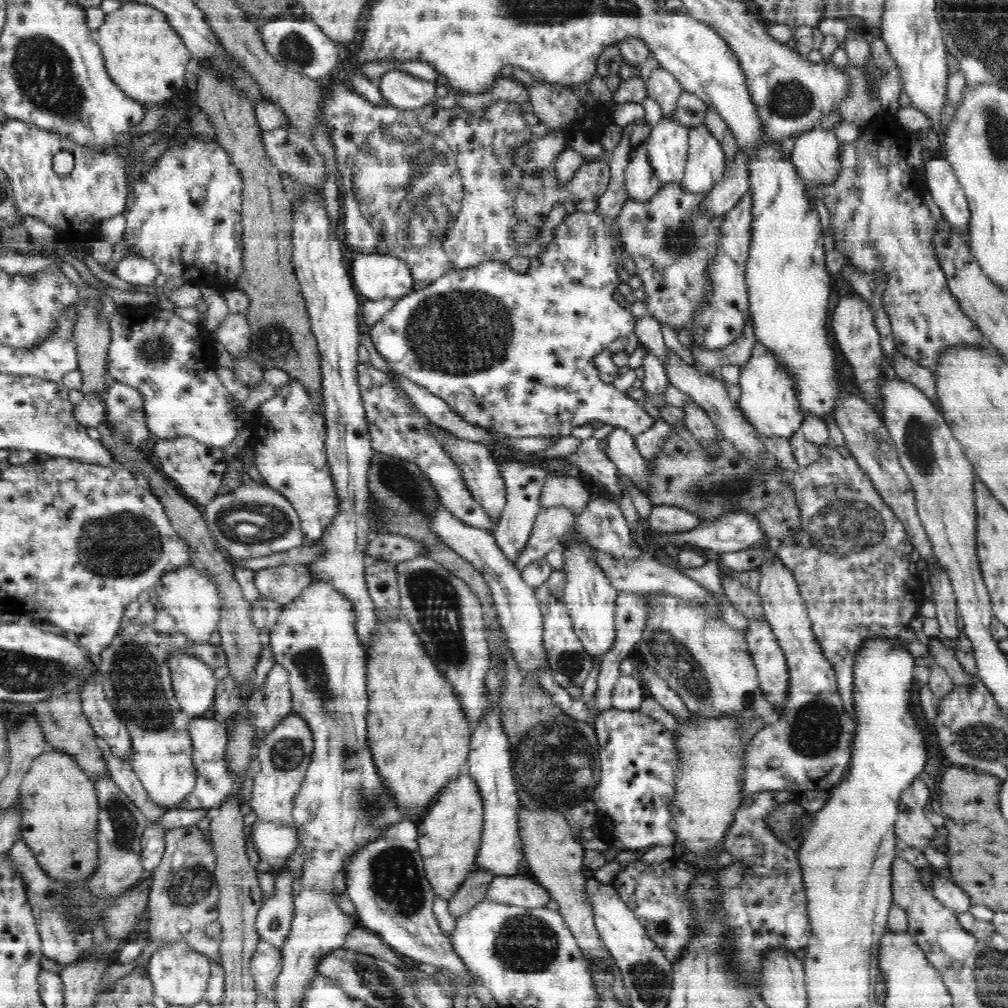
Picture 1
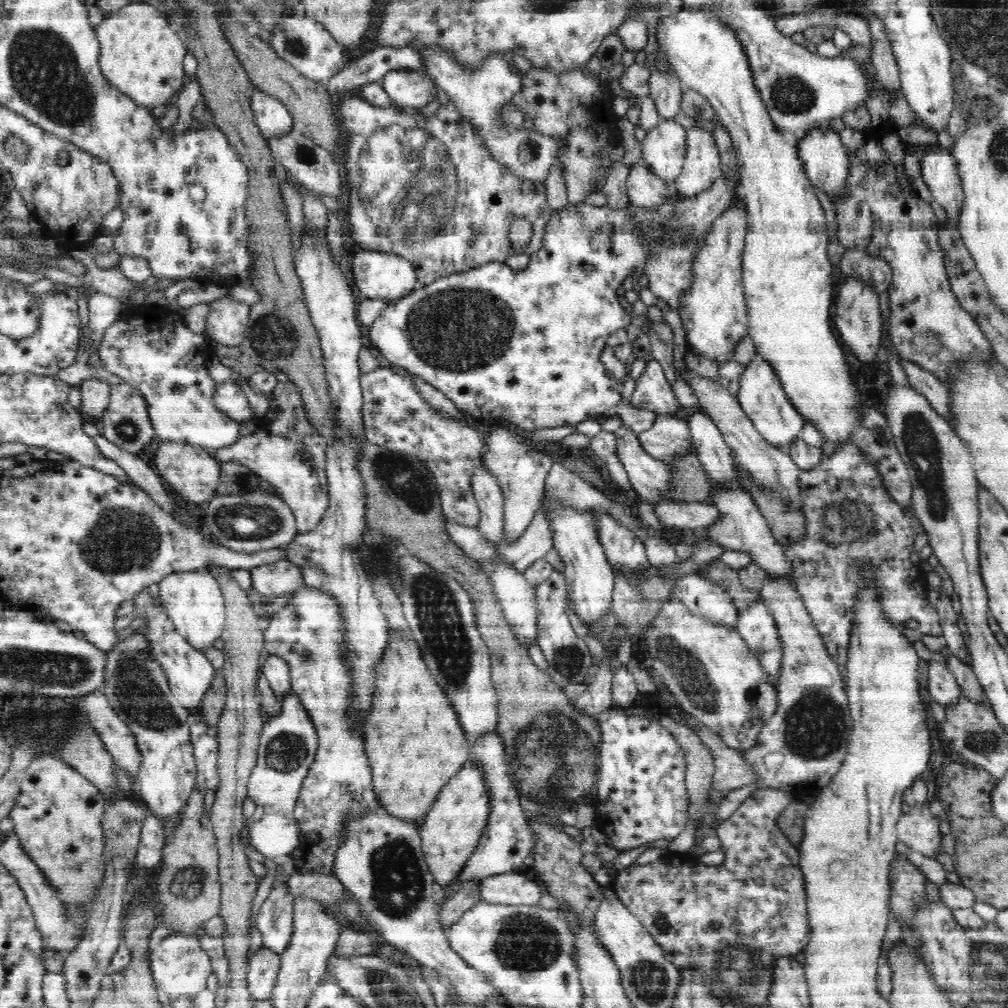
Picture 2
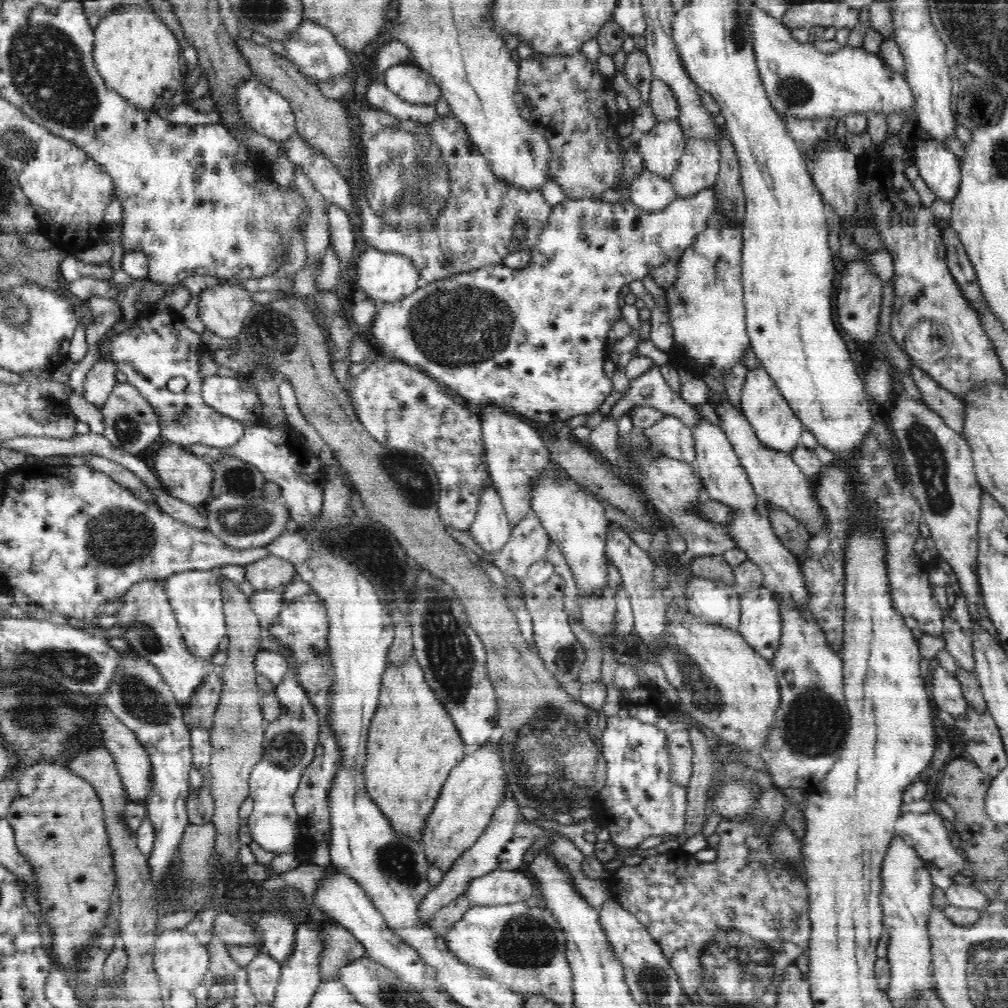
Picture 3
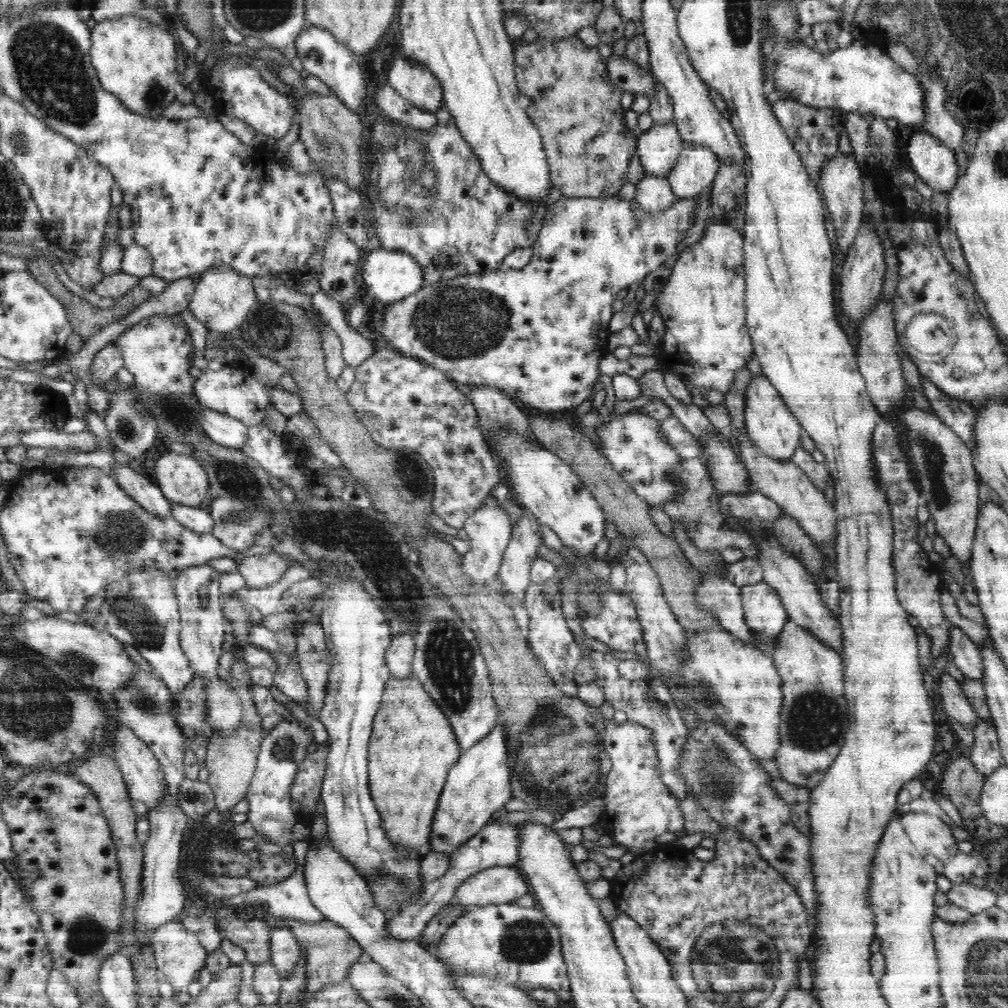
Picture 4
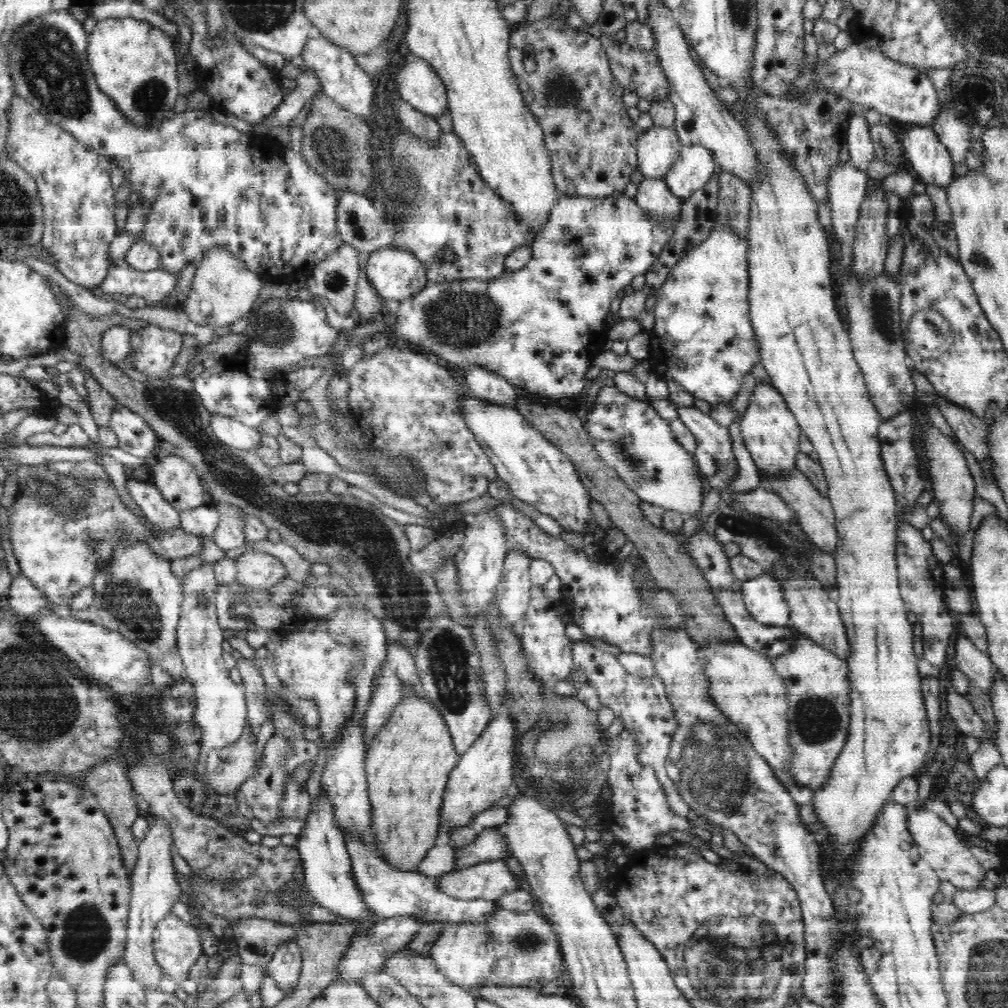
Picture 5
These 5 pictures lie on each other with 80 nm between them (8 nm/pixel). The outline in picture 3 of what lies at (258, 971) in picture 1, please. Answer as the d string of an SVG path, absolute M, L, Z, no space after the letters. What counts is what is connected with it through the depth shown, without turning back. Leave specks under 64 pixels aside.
M260 952L245 968L251 992L258 1003L272 1003L276 996L282 964L266 952Z

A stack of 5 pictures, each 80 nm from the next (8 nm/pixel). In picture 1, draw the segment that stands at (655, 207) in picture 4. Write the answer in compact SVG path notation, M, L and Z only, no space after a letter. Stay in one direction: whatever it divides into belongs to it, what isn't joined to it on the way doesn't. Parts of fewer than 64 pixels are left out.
M644 144L636 148L631 154L630 162L626 170L626 193L632 200L649 200L664 185L656 177L650 162L648 161L647 150Z

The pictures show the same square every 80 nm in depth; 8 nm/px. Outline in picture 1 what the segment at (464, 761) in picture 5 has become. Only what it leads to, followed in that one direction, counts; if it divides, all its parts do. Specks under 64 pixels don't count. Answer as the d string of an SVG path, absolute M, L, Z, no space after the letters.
M468 774L458 775L440 792L437 802L418 819L418 844L421 859L424 860L425 878L435 895L442 896L448 902L454 898L456 891L462 886L464 879L475 867L477 852L480 848L481 834L484 824L484 803L478 785Z

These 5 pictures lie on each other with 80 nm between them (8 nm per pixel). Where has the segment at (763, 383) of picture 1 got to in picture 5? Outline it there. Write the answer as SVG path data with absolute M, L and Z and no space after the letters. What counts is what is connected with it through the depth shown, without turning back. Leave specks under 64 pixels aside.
M758 382L756 388L753 388L748 408L740 419L740 428L744 446L753 456L758 474L762 469L775 473L796 467L801 428L784 397L771 384Z

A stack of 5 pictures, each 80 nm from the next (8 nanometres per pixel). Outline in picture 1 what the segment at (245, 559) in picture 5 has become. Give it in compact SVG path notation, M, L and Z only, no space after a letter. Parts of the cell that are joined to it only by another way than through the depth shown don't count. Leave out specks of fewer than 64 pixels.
M285 564L276 565L270 568L263 568L255 571L256 588L260 590L260 595L266 598L269 603L271 600L280 604L280 608L285 608L290 603L294 603L299 599L300 592L303 592L308 586L314 582L310 569L301 564Z

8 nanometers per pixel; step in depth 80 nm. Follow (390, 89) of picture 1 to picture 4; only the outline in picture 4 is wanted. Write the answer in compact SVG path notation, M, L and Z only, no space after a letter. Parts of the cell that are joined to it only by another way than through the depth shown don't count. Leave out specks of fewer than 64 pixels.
M408 58L394 60L388 70L388 82L417 108L437 112L442 105L443 90L440 81L422 63Z

